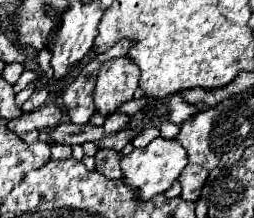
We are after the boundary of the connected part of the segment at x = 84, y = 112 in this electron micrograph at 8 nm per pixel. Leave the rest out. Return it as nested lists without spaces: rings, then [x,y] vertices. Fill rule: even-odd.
[[[123,40],[117,42],[111,50],[103,52],[103,54],[95,54],[79,72],[79,76],[71,82],[61,80],[61,98],[63,98],[63,106],[67,108],[67,114],[71,118],[73,124],[87,124],[91,114],[95,112],[93,106],[93,86],[95,86],[95,76],[99,66],[109,60],[109,58],[119,58],[119,56],[127,56],[127,50],[131,46],[131,40]]]

